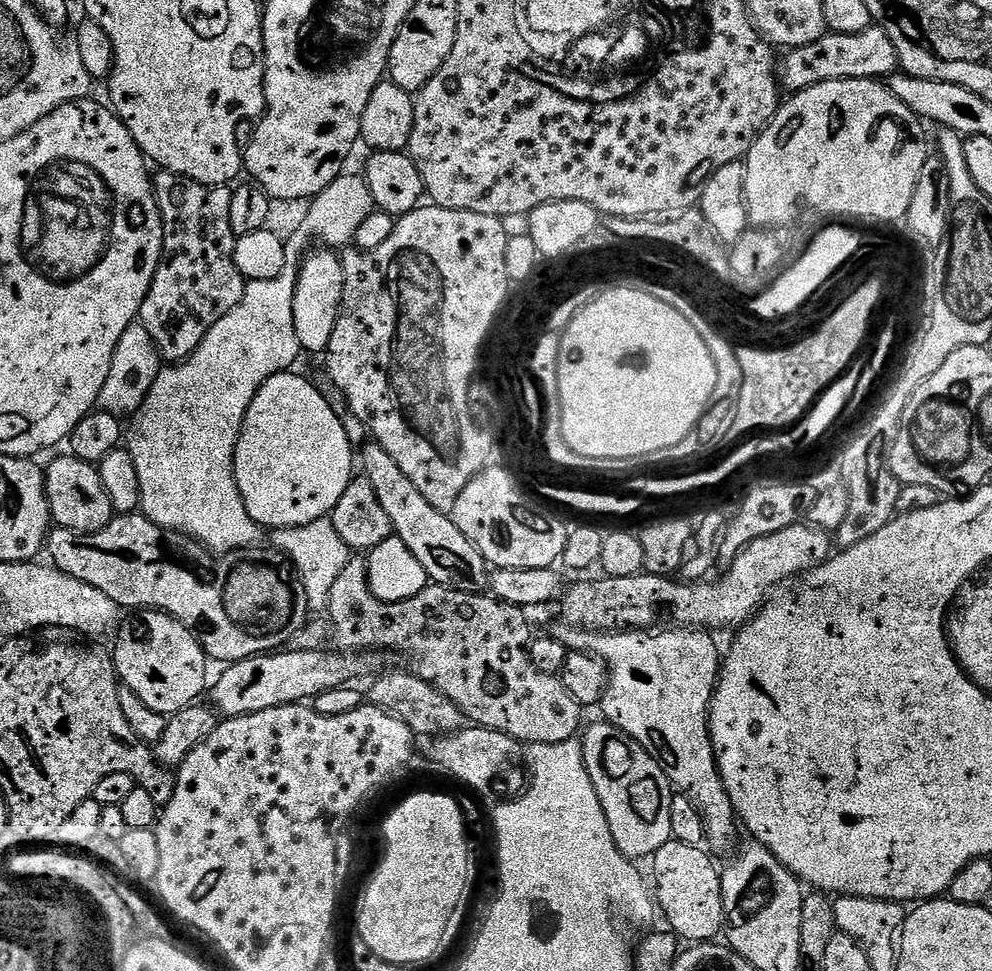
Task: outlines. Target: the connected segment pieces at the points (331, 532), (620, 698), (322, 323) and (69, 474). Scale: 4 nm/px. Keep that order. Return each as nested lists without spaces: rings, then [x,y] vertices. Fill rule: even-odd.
[[[325,518],[297,528],[277,528],[271,536],[271,547],[283,552],[296,565],[296,573],[306,590],[309,613],[327,613],[330,590],[350,558],[350,549],[342,542],[338,530],[334,530],[331,519]]]
[[[557,622],[550,628],[550,635],[571,651],[586,652],[603,661],[608,674],[608,685],[604,688],[604,696],[598,705],[599,711],[604,711],[603,719],[634,738],[634,742],[638,742],[638,746],[642,746],[642,750],[646,750],[646,754],[656,760],[658,767],[672,783],[673,789],[694,802],[694,810],[698,810],[702,818],[707,851],[716,858],[724,855],[727,857],[738,844],[738,821],[716,765],[716,755],[708,729],[708,711],[712,705],[712,694],[722,663],[722,648],[716,645],[716,640],[712,637],[715,635],[708,630],[675,626],[668,626],[663,630],[587,632],[585,628],[572,628],[563,622]]]
[[[320,250],[317,256],[309,255],[300,266],[294,290],[294,330],[305,353],[316,348],[320,354],[328,349],[330,334],[338,322],[344,293],[344,266],[341,257],[332,250]]]
[[[71,454],[60,456],[52,465],[47,465],[44,485],[48,495],[48,509],[55,527],[75,532],[97,532],[114,518],[110,494],[106,494],[106,486],[102,486],[100,470],[95,464],[79,460]]]

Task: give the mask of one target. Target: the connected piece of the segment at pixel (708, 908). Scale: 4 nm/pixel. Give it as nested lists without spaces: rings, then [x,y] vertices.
[[[674,839],[668,840],[666,842],[666,846],[662,846],[655,854],[653,854],[653,856],[650,857],[650,865],[652,864],[652,876],[650,872],[650,880],[654,885],[654,900],[658,905],[658,912],[660,908],[661,914],[668,919],[669,926],[667,925],[667,927],[671,929],[671,931],[675,933],[681,941],[688,940],[684,942],[712,942],[719,937],[716,936],[719,932],[721,935],[721,933],[725,931],[726,925],[724,923],[724,903],[722,902],[722,882],[720,881],[721,869],[718,867],[718,864],[716,868],[715,863],[717,864],[717,861],[713,859],[713,857],[709,855],[709,853],[705,851],[701,845],[695,844],[694,846],[686,846],[686,842],[678,842]]]

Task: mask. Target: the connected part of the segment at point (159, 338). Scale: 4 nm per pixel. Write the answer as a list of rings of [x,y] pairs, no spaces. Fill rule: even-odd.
[[[163,170],[157,173],[154,187],[162,218],[164,249],[154,282],[140,307],[138,322],[150,334],[161,357],[177,364],[198,350],[202,338],[210,334],[210,326],[218,318],[226,318],[238,306],[246,281],[238,266],[234,266],[237,236],[230,226],[232,188],[199,184]]]

